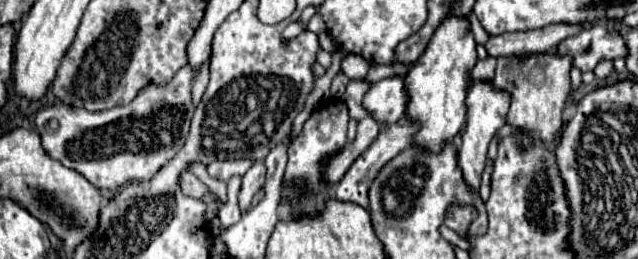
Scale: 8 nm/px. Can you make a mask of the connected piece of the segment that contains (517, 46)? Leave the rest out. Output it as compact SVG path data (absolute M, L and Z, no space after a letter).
M548 25L548 29L538 29L538 31L532 31L532 33L504 33L500 37L490 37L484 47L486 47L486 53L490 57L508 57L508 55L522 55L522 53L552 53L556 49L556 45L560 41L564 41L566 37L570 35L576 35L584 29L584 25L580 25L580 29L572 29L572 25Z

